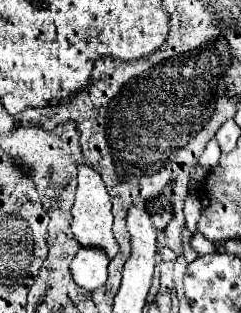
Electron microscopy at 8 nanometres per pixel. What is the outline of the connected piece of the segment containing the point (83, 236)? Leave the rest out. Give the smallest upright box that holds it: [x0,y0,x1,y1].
[71,164,119,258]

